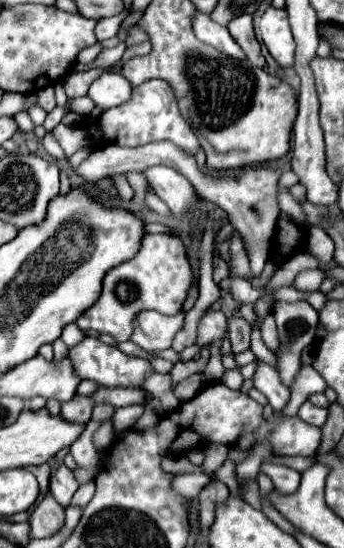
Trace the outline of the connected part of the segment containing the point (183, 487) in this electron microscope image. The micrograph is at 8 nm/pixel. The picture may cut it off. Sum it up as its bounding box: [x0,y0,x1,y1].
[173,474,211,500]

